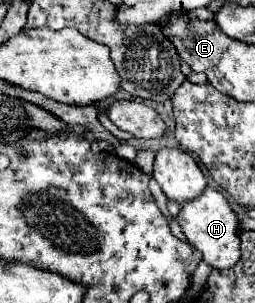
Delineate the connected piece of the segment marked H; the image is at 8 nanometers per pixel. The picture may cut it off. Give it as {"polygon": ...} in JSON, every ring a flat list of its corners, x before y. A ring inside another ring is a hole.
{"polygon":[[205,188,203,194,199,194,197,198,183,202,181,210,175,218,185,234,185,238,189,240,189,244,199,250,203,254,203,262,207,262,213,268,229,268,233,266,233,262,237,262,239,254,239,222,231,210,231,206,227,204,225,196,219,190,213,188]]}

